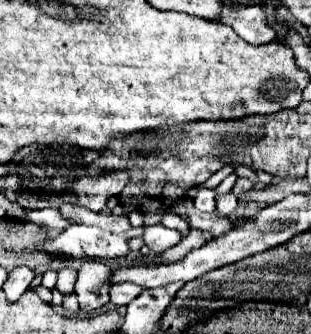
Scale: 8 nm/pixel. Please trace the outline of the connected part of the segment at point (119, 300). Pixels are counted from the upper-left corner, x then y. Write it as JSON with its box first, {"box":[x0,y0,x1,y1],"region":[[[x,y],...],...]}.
{"box":[111,282,143,306],"region":[[[131,282],[115,284],[115,286],[111,286],[111,304],[115,304],[115,306],[127,306],[141,292],[143,292],[143,288],[137,286],[137,284],[131,284]]]}

